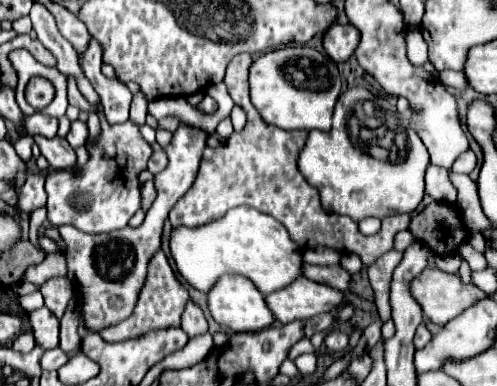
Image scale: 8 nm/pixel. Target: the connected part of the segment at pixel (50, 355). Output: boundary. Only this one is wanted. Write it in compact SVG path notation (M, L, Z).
M54 348L54 350L46 350L42 354L40 366L42 366L42 370L58 370L66 360L68 360L68 356L60 348Z

